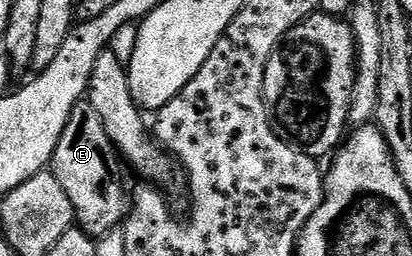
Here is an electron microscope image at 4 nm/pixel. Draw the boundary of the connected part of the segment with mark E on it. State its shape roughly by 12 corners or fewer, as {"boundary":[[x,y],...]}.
{"boundary":[[79,102],[50,172],[75,225],[103,238],[128,216],[121,159]]}

